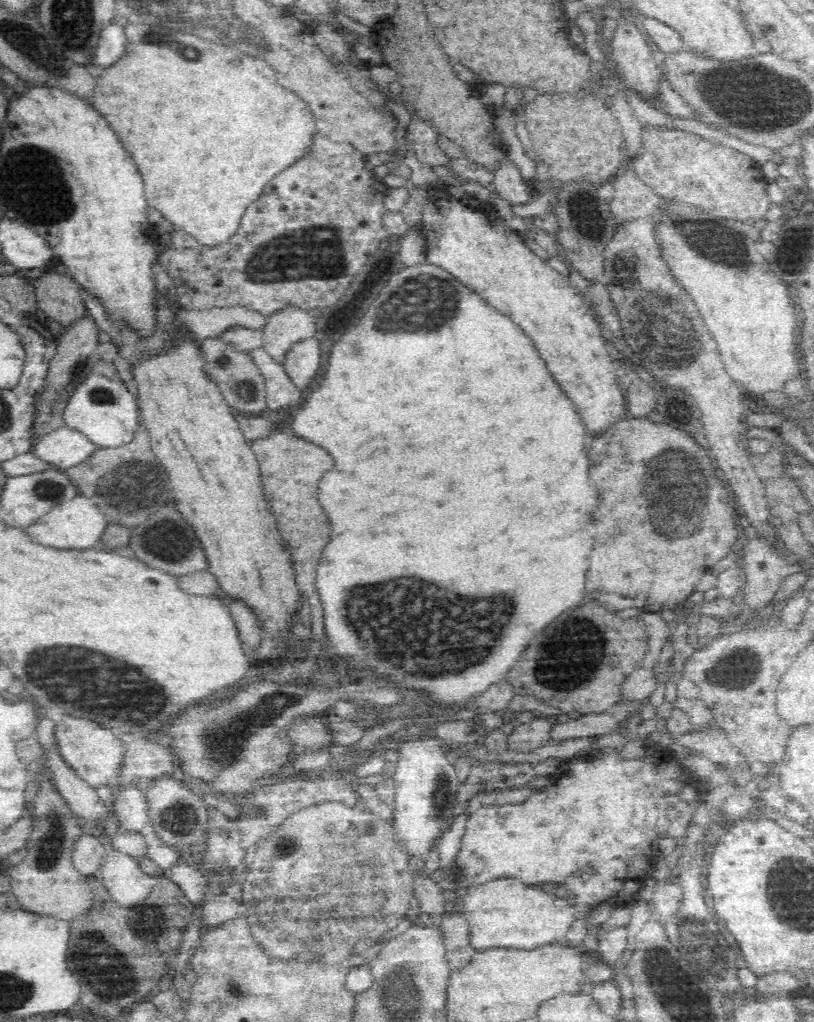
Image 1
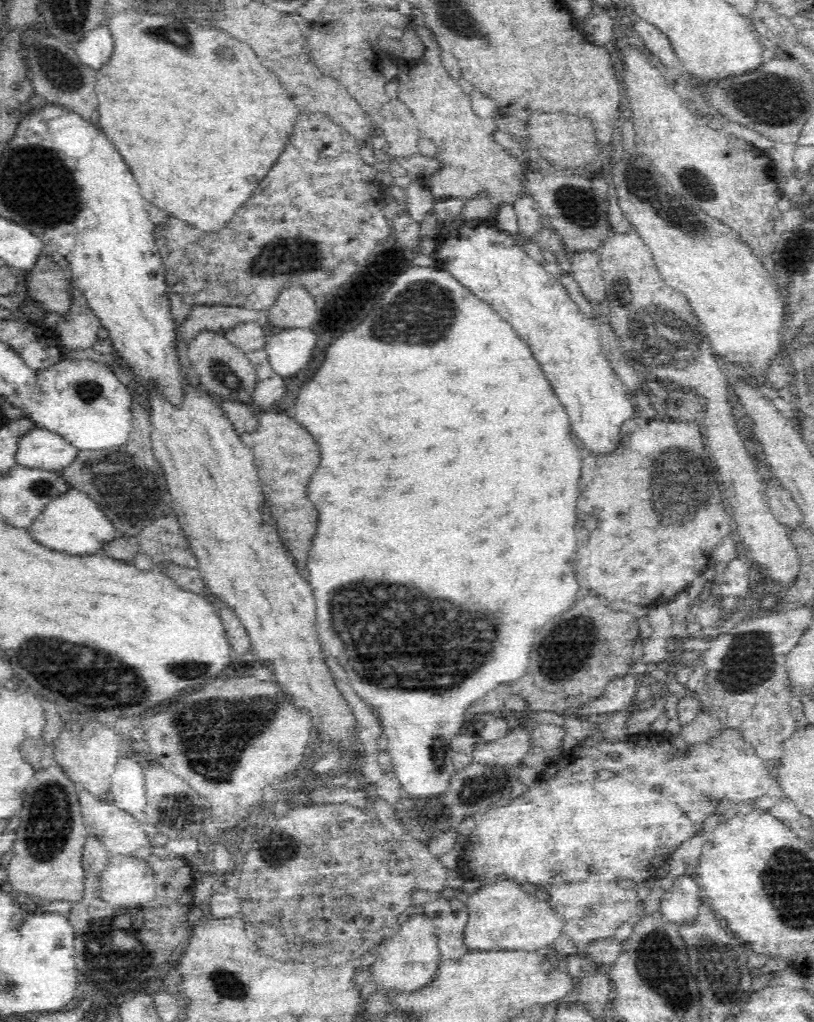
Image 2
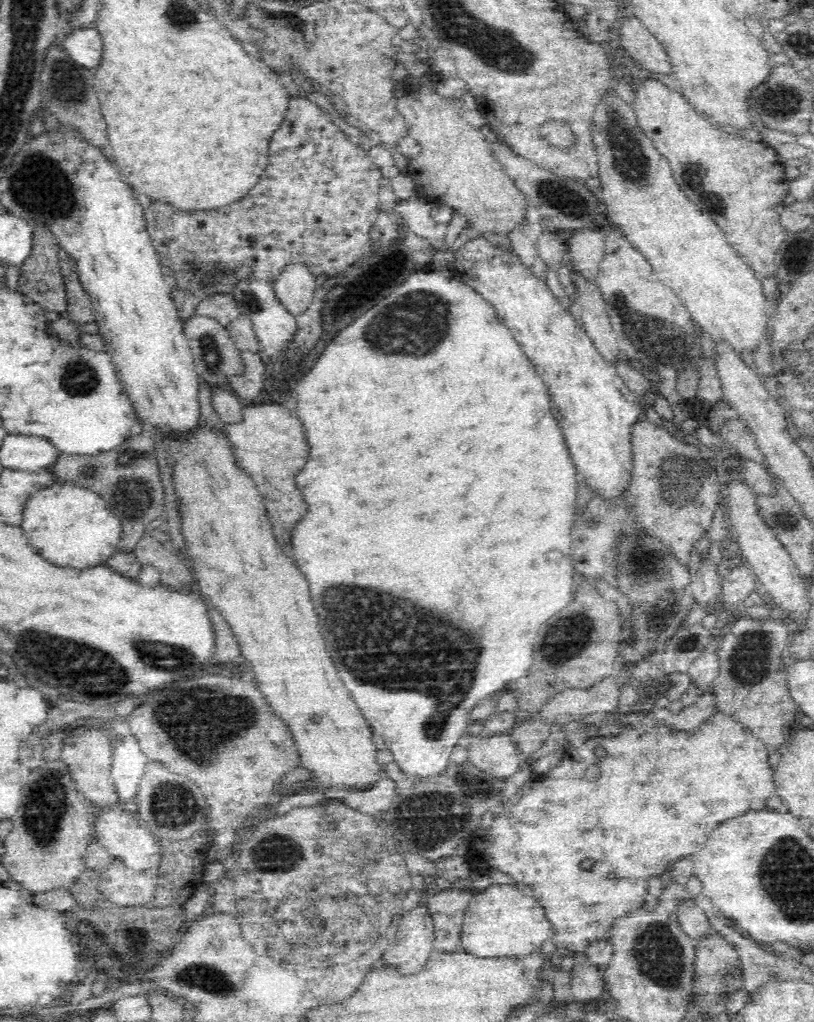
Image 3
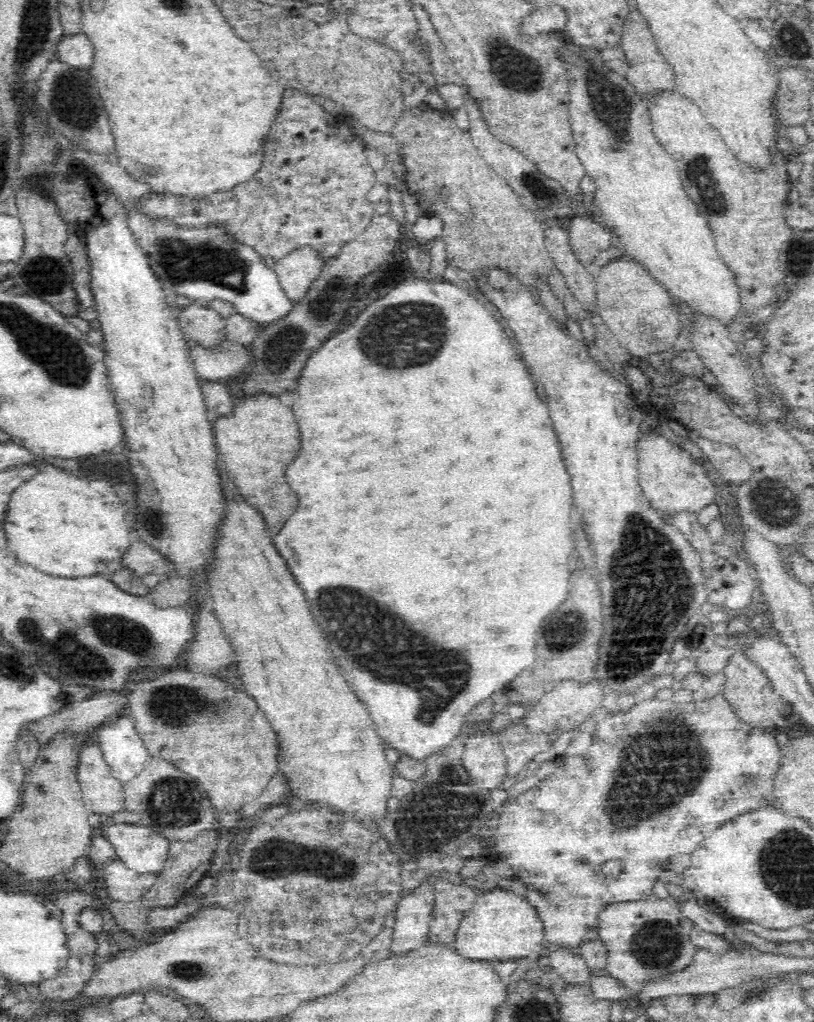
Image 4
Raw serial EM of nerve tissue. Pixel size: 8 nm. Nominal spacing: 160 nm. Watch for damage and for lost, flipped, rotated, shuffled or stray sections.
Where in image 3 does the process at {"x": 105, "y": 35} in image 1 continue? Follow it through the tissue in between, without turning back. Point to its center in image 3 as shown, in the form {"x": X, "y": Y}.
{"x": 85, "y": 47}

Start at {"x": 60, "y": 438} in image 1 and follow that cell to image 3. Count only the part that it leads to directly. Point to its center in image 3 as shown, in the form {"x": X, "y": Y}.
{"x": 29, "y": 453}

